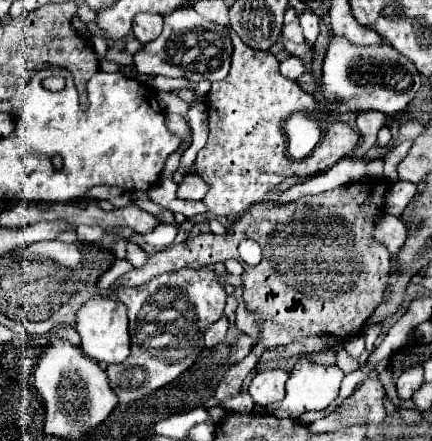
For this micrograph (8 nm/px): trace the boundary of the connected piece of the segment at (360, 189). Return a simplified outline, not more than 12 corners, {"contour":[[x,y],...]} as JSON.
{"contour":[[351,183],[147,257],[113,283],[239,259],[259,345],[217,385],[237,395],[267,349],[361,335],[383,301],[373,239],[387,185]]}

